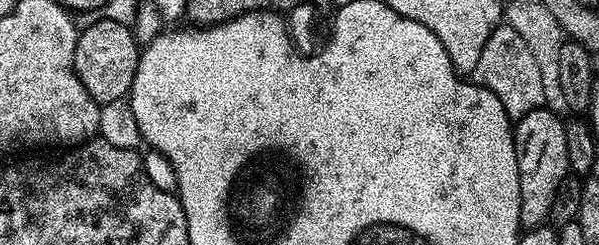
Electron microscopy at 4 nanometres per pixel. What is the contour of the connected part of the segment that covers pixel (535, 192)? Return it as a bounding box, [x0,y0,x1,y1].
[513,108,570,227]

